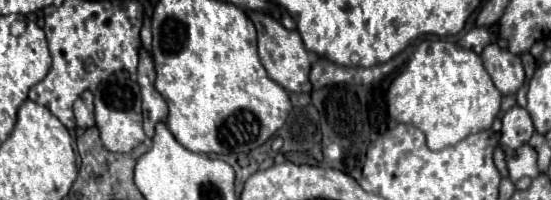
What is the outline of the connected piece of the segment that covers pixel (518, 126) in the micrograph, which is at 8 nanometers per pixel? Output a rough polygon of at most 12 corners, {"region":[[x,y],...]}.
{"region":[[515,105],[503,115],[499,143],[517,149],[533,133],[531,115]]}

